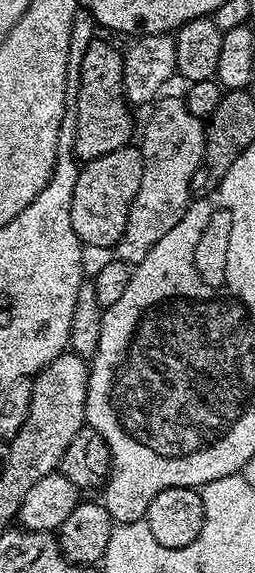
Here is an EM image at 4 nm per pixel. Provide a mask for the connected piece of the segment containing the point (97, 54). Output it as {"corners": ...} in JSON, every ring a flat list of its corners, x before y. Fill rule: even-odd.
{"corners":[[96,38,89,42,81,62,81,90,77,93,75,116,75,157,80,162,105,158,113,150,121,150,132,143,131,131,135,120,131,117,132,105,123,93,123,52,107,40]]}

